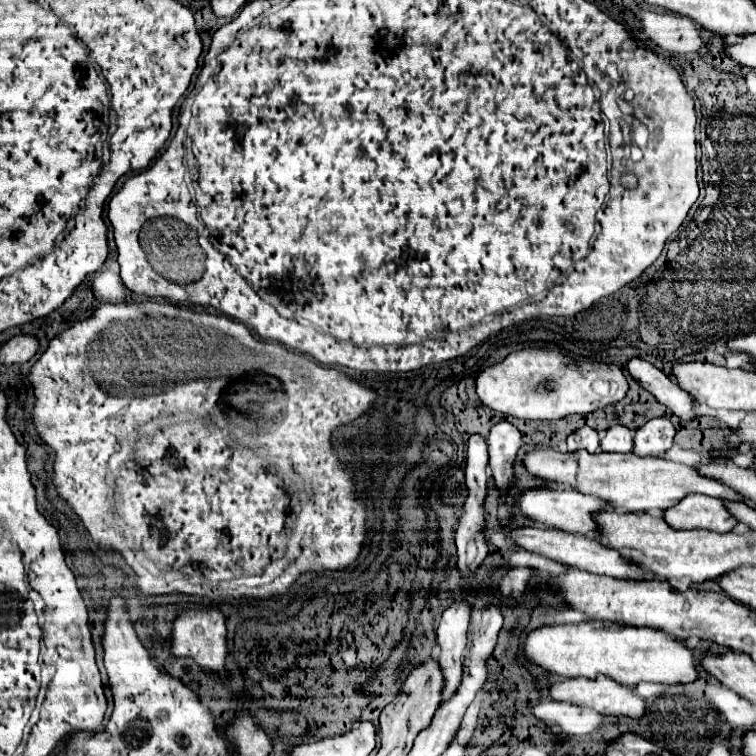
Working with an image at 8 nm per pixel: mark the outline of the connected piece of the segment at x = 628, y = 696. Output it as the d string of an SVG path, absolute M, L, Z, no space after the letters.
M584 677L554 681L548 687L548 695L554 701L594 709L600 715L626 715L634 719L644 715L644 699L608 677L598 677L594 681Z

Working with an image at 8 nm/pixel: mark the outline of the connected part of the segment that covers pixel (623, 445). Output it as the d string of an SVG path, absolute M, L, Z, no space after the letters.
M612 425L602 441L600 441L602 451L620 451L620 453L630 453L634 447L634 431L624 427L624 425Z

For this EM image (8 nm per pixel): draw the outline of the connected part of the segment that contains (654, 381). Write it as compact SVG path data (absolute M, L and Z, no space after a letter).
M632 357L626 363L626 369L636 379L636 383L640 383L646 391L650 391L660 403L670 407L678 417L686 421L694 417L692 397L686 391L682 391L676 383L672 383L670 377L660 369L656 369L652 363L640 357Z

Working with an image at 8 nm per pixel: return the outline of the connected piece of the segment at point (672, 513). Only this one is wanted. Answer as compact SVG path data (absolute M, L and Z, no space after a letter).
M700 493L686 495L676 507L668 507L664 521L672 529L708 529L716 533L728 533L736 525L720 499Z

